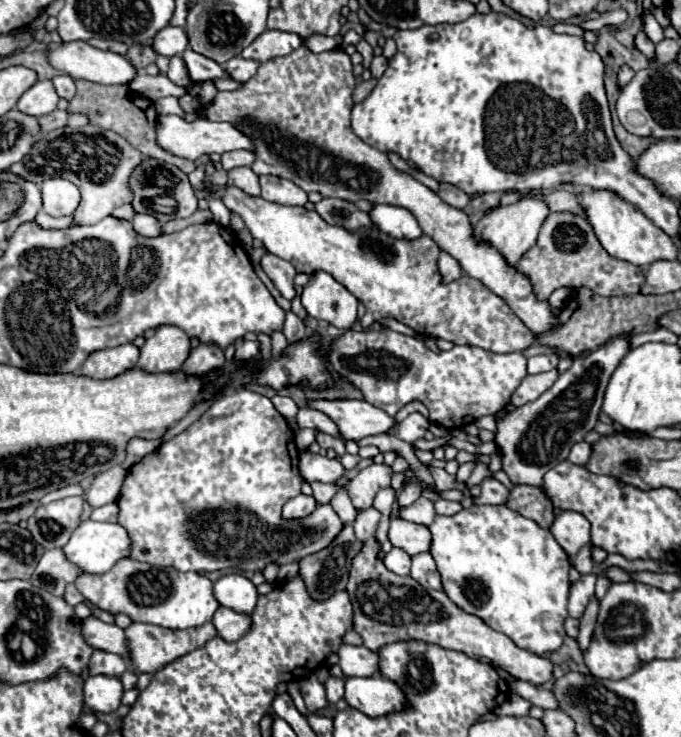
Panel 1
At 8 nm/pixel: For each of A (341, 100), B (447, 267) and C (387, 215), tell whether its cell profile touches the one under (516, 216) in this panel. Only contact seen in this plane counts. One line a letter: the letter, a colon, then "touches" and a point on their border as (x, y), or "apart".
A: touches (492, 246)
B: apart
C: apart

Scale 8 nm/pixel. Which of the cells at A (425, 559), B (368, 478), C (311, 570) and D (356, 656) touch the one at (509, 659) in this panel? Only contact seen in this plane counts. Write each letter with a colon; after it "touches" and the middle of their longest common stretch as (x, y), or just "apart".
A: touches (423, 586)
B: touches (364, 509)
C: touches (356, 555)
D: touches (369, 649)

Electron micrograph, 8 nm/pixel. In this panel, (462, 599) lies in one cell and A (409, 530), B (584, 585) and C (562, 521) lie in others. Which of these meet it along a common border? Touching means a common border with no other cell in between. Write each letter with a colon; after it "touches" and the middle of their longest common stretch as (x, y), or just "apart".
A: touches (430, 538)
B: touches (568, 599)
C: touches (558, 543)

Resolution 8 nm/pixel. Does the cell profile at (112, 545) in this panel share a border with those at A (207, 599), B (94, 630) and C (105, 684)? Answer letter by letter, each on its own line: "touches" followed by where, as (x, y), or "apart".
A: touches (107, 570)
B: apart
C: apart

